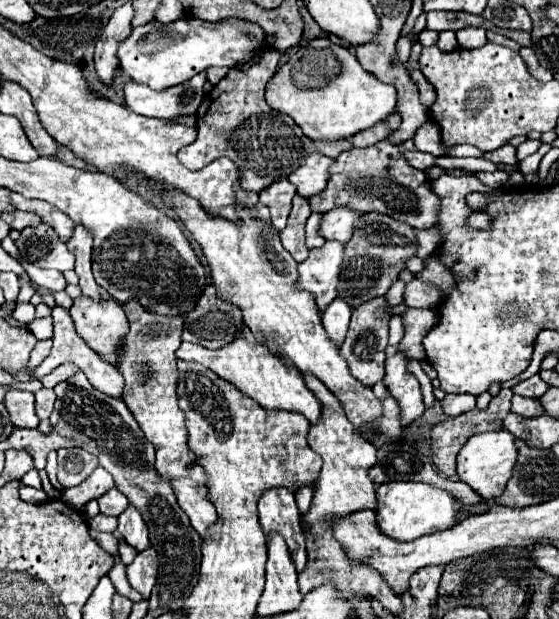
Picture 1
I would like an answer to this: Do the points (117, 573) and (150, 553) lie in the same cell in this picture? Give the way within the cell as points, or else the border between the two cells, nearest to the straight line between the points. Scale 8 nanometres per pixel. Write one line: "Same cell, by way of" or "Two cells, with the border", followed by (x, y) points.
Two cells, with the border (126, 567), (127, 579), (129, 580), (131, 587), (139, 591), (139, 593), (141, 593), (142, 600)

